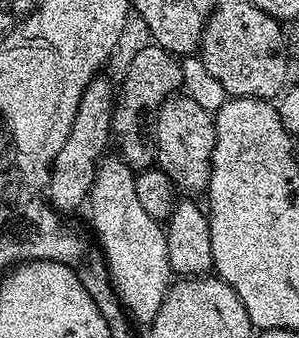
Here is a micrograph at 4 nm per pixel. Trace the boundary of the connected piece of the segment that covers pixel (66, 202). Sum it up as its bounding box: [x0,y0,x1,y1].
[47,77,114,212]

